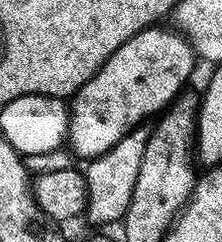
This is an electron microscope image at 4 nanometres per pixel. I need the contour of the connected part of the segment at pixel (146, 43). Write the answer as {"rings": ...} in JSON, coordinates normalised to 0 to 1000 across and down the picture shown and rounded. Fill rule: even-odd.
{"rings":[[[694,103],[608,136],[608,153],[536,186],[486,252],[324,397],[306,430],[302,607],[365,665],[482,632],[518,583],[554,583],[572,550],[721,479],[820,388],[829,360],[815,355],[869,310],[869,252],[878,223],[865,186],[793,120],[757,128],[743,103]]]}

